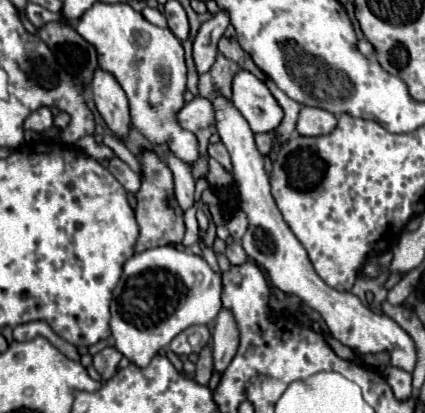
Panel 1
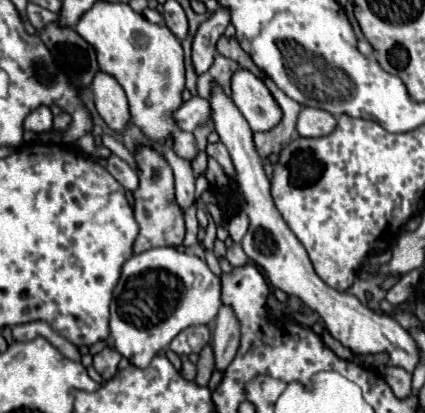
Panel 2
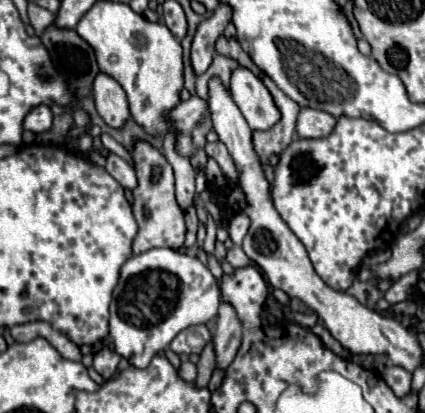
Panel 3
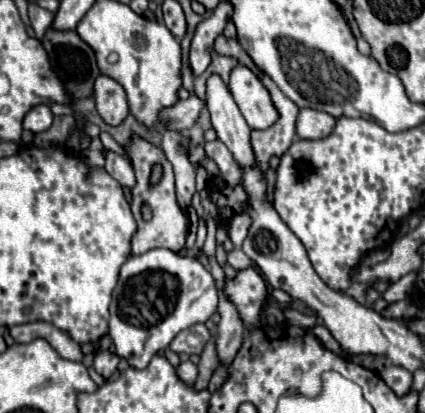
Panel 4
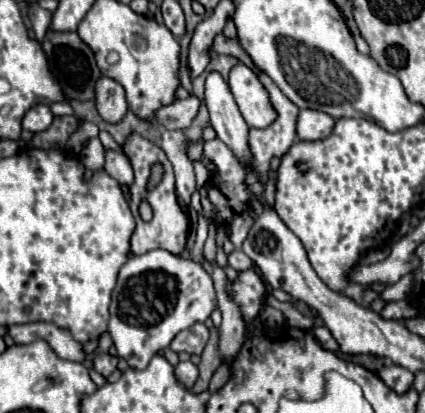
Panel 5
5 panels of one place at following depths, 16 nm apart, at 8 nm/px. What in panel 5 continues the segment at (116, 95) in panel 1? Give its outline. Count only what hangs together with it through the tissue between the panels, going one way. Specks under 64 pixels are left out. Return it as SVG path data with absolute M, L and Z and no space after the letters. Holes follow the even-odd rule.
M100 76L96 80L96 108L108 124L118 124L128 112L124 88L116 80Z

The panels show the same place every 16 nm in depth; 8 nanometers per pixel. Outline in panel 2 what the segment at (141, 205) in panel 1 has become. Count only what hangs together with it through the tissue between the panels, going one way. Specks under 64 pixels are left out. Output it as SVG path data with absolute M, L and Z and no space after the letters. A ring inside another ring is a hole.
M140 146L138 154L138 176L140 176L140 188L134 192L136 198L136 206L134 206L134 214L136 214L136 222L140 226L140 234L136 238L134 244L134 252L140 254L148 248L156 248L156 246L178 246L184 240L184 216L182 210L176 206L174 176L172 170L168 168L166 160L152 148Z

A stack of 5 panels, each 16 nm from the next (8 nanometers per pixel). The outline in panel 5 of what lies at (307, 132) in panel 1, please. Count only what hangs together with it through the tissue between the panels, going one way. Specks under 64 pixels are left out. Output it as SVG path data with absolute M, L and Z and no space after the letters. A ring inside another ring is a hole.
M300 110L298 114L298 124L296 124L296 134L300 140L322 140L330 136L336 120L328 116L326 112L318 110Z

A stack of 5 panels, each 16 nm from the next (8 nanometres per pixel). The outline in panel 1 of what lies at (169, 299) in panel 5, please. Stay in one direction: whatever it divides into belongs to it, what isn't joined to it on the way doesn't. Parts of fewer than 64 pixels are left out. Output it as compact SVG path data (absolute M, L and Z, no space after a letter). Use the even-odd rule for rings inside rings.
M158 246L134 254L124 264L124 274L114 288L110 306L114 346L136 366L144 368L182 330L212 322L222 308L220 294L222 274L214 272L200 254L178 246Z

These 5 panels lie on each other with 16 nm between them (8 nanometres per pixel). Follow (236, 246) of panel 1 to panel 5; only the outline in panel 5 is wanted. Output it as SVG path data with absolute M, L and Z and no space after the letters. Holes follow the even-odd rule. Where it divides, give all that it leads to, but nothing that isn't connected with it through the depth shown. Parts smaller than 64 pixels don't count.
M236 248L234 252L230 252L228 254L228 264L234 268L234 270L248 270L248 268L252 268L254 264L252 264L252 260L240 250L240 248Z

